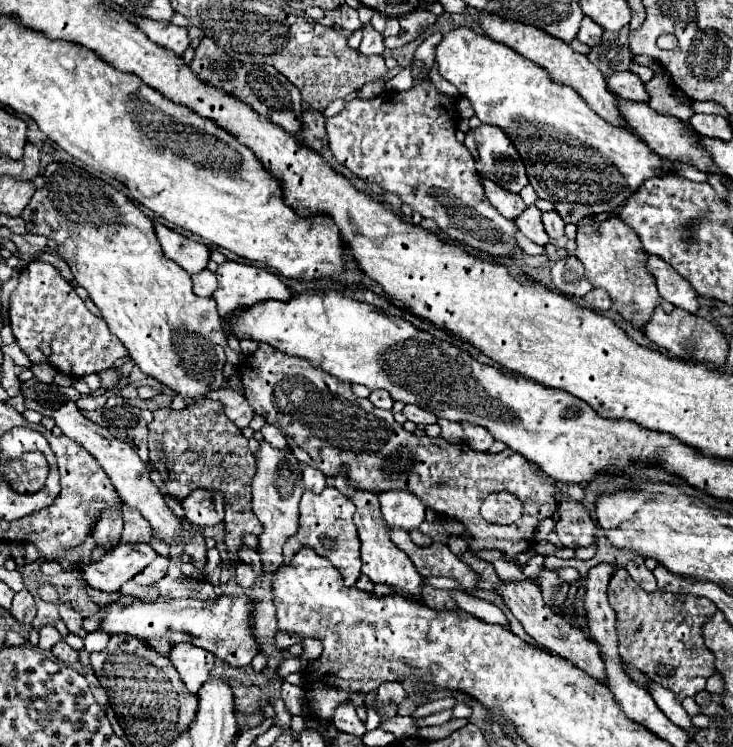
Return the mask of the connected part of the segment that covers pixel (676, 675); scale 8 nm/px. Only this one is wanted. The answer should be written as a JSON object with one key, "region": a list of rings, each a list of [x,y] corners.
{"region":[[[617,568],[607,592],[609,604],[617,614],[615,628],[623,662],[639,668],[647,678],[675,692],[679,700],[703,692],[707,678],[715,672],[715,656],[703,646],[701,626],[717,610],[715,604],[695,594],[671,594],[665,590],[645,592],[625,568]]]}

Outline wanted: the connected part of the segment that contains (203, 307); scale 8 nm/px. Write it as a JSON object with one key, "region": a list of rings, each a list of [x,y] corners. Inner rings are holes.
{"region":[[[53,162],[45,168],[43,176],[45,186],[35,192],[27,210],[21,212],[27,232],[57,242],[59,256],[69,264],[79,286],[89,292],[109,324],[109,330],[123,342],[141,372],[169,386],[177,394],[191,398],[191,402],[205,398],[205,392],[209,390],[221,388],[225,364],[223,348],[227,344],[223,320],[217,316],[217,306],[211,298],[193,294],[191,276],[181,270],[179,264],[173,264],[163,256],[153,222],[123,192],[99,178],[83,178],[81,172],[67,164]]]}

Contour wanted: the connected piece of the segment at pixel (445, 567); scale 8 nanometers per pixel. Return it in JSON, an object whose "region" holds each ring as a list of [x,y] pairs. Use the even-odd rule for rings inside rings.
{"region":[[[389,526],[389,538],[403,552],[407,552],[407,556],[411,558],[411,562],[415,564],[415,568],[421,576],[425,576],[425,578],[429,578],[429,576],[457,578],[467,592],[477,590],[475,588],[477,574],[465,562],[461,562],[445,544],[433,542],[427,548],[419,548],[411,542],[407,530],[397,528],[397,526]]]}

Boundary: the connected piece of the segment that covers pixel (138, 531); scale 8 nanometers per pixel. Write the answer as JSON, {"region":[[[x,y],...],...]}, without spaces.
{"region":[[[127,506],[123,520],[125,520],[125,528],[121,534],[121,538],[123,538],[121,542],[131,542],[131,544],[145,542],[147,544],[151,540],[151,526],[137,508]]]}

